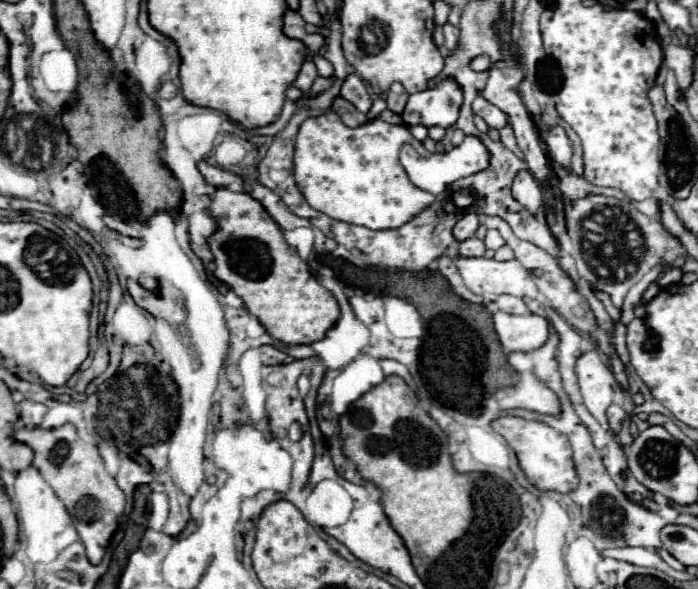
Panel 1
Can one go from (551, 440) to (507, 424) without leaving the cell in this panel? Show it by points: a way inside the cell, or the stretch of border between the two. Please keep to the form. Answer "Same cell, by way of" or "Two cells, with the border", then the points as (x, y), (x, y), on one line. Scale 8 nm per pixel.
Same cell, by way of (528, 435)

